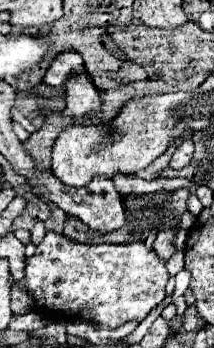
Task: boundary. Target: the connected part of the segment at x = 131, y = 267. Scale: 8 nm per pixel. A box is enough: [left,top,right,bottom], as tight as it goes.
[17,232,167,328]

